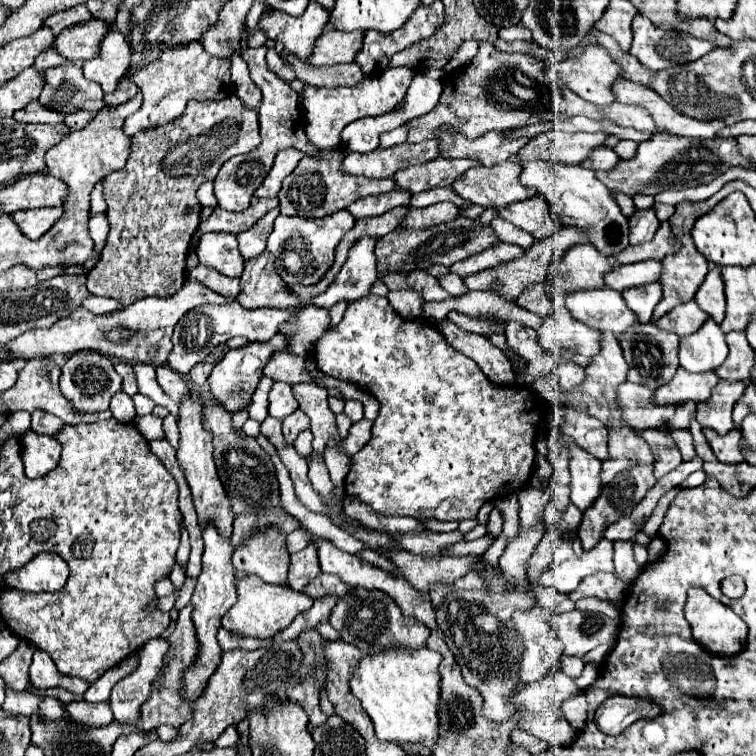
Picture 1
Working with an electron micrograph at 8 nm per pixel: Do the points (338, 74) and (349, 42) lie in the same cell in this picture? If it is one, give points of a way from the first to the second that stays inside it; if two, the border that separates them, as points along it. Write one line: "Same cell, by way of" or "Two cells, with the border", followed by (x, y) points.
Two cells, with the border (309, 60), (313, 65), (316, 66), (331, 66), (354, 62)

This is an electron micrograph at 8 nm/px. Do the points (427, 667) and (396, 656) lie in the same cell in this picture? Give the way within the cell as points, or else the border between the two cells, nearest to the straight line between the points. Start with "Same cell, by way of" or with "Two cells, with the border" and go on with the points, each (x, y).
Same cell, by way of (412, 663)

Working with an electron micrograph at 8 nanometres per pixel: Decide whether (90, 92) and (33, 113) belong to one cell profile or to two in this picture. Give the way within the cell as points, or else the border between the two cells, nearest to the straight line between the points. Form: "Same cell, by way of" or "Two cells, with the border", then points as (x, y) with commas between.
Two cells, with the border (38, 100), (39, 103), (43, 105), (43, 107), (66, 114)

